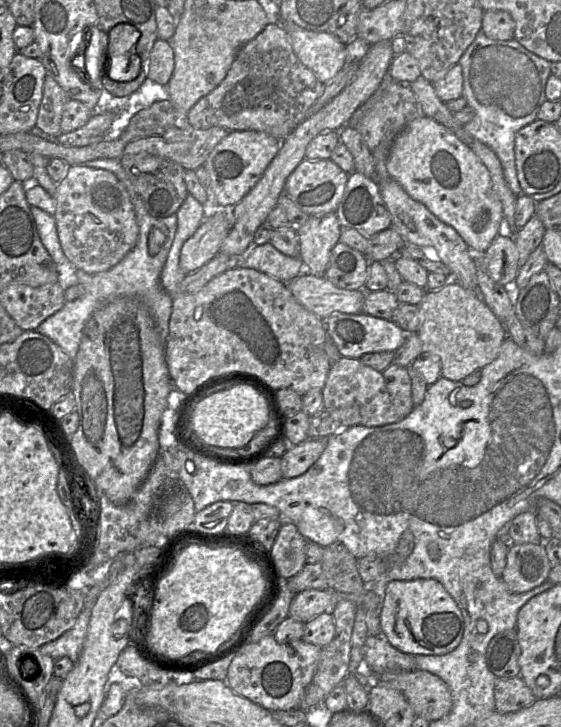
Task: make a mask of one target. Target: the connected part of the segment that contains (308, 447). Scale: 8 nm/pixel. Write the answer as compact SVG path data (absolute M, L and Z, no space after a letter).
M309 438L289 446L281 457L282 478L297 477L306 472L321 456L327 446L328 438Z

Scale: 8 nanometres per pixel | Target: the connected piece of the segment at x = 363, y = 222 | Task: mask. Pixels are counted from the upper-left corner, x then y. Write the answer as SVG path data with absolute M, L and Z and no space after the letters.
M359 172L348 174L336 215L341 229L355 229L366 237L372 237L392 225L379 184Z

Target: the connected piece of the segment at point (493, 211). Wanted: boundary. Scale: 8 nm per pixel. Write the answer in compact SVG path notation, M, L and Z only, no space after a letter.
M426 115L417 118L396 136L386 160L386 170L411 198L423 203L439 220L453 227L474 254L485 253L499 235L503 209L493 190L488 169L466 144L434 119Z

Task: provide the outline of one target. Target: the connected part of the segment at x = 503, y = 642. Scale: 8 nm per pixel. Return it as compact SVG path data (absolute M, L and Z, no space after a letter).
M516 628L495 635L486 650L486 663L498 679L517 677L520 674L518 659L520 644Z

